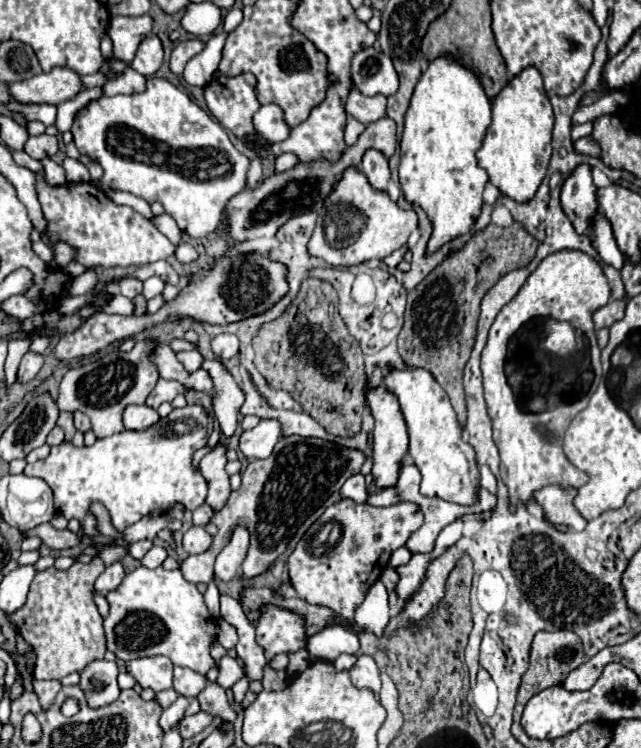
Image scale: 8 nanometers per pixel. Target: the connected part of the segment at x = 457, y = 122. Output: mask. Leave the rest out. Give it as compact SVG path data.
M452 55L436 57L422 73L400 141L400 185L406 201L420 205L432 221L428 253L442 243L470 231L482 207L482 191L488 173L478 167L476 151L490 125L490 99L480 87L476 73L458 63Z

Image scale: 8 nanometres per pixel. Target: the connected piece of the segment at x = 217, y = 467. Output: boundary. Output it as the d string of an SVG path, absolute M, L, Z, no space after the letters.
M226 445L214 447L200 461L200 473L208 485L206 505L214 513L218 513L230 497L230 479L228 479L228 473L224 471L224 465L226 465Z

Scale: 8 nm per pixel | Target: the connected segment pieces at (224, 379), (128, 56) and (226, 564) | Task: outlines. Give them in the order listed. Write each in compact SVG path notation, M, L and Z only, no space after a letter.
M204 361L202 367L210 373L216 393L214 399L214 413L220 421L222 435L232 435L238 423L238 411L244 403L244 393L238 387L232 373L220 361Z
M116 15L116 17L112 17L108 35L114 43L114 57L130 63L140 41L152 33L152 27L154 27L154 21L150 15L140 15L140 17Z
M236 527L232 531L232 539L230 543L220 551L220 555L216 557L216 577L220 577L222 581L230 581L242 567L246 553L248 553L248 543L250 543L250 535L246 527Z

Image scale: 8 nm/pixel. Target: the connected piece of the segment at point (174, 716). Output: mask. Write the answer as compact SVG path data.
M178 697L172 705L170 705L170 721L166 721L162 727L164 727L164 731L168 731L172 725L176 725L182 717L184 717L184 711L186 711L186 707L190 705L190 699L184 699L184 697Z

